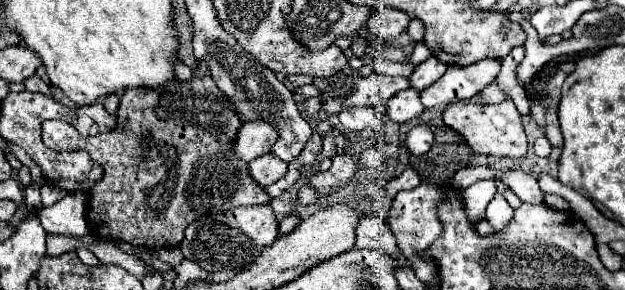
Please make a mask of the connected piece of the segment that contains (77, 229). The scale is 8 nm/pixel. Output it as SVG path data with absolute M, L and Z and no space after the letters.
M67 193L53 207L43 207L39 211L39 221L43 229L51 235L67 235L67 237L83 237L87 233L87 217L85 217L85 193Z

